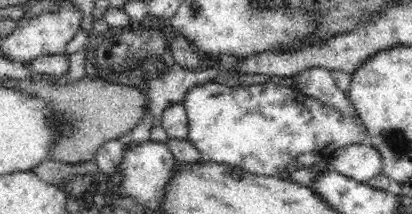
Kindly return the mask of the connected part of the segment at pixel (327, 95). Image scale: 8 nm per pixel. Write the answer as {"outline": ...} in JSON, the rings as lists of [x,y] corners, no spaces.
{"outline":[[[311,67],[303,69],[291,78],[296,83],[298,91],[336,108],[338,113],[359,120],[354,109],[355,105],[348,99],[347,93],[336,86],[330,70],[323,67]]]}

